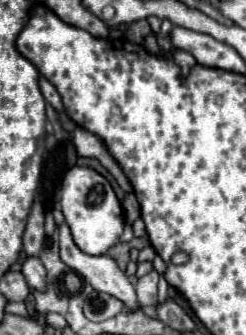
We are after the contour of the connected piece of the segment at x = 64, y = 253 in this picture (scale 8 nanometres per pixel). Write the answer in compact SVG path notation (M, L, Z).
M65 223L59 227L59 257L69 269L77 271L79 277L85 279L95 291L117 297L119 301L125 303L127 311L139 309L135 287L127 279L127 275L117 267L117 263L109 255L93 257L83 253L73 243L71 231Z

